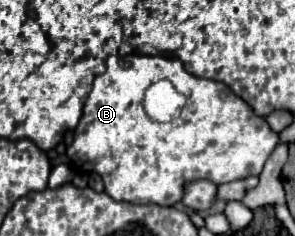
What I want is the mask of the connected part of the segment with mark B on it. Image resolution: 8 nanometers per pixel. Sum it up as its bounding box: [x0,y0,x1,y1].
[68,53,278,205]

